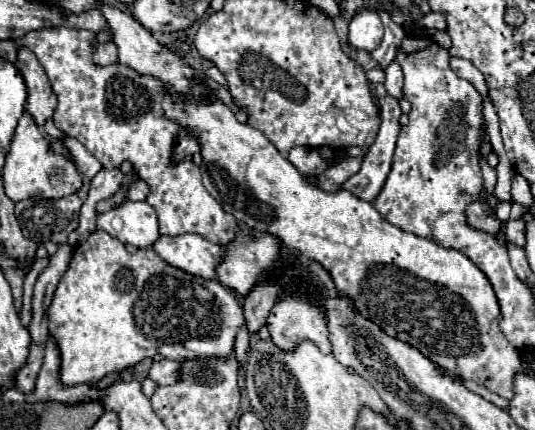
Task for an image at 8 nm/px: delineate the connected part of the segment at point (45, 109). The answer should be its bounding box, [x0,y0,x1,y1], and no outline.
[17,46,57,126]

